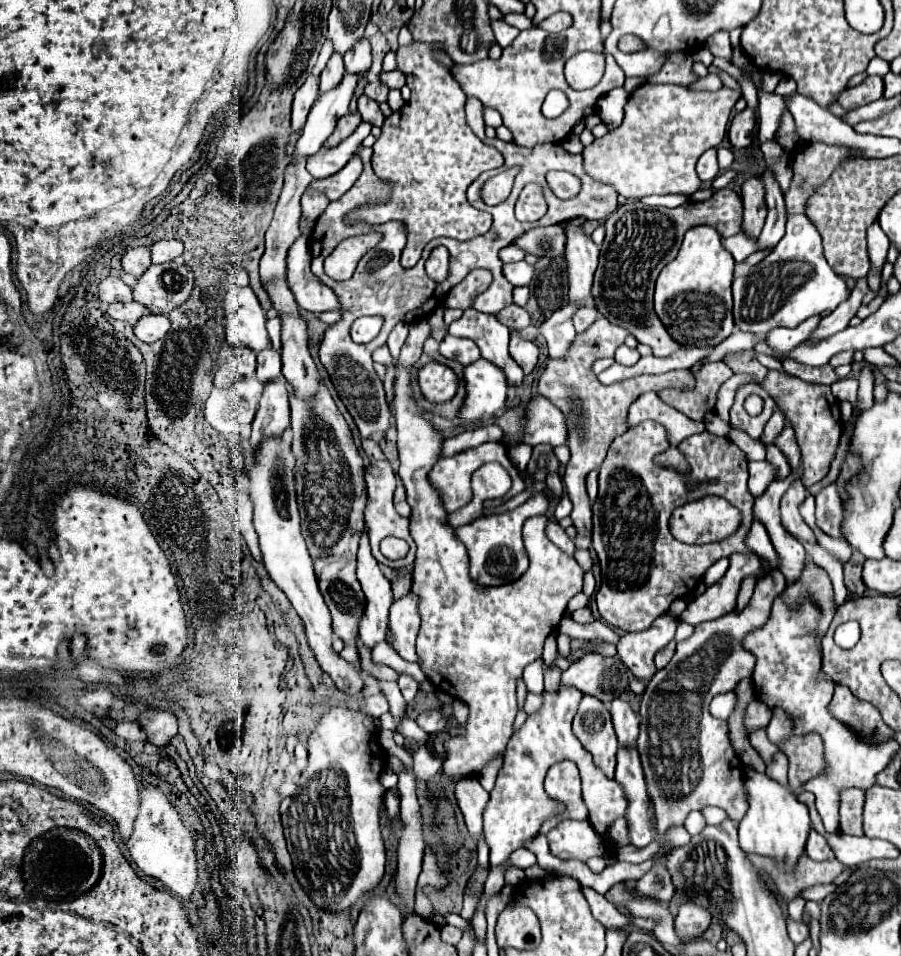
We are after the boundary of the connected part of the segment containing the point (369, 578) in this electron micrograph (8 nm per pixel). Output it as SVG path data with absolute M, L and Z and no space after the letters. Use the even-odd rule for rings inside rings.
M366 528L362 530L360 548L358 548L358 580L362 584L362 592L366 596L366 610L362 614L362 622L358 626L362 642L372 648L376 642L386 640L386 622L388 622L388 610L394 602L390 580L382 574L378 568L378 562L374 560L370 552L370 542Z

